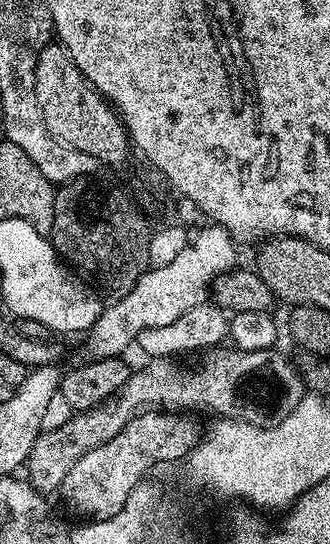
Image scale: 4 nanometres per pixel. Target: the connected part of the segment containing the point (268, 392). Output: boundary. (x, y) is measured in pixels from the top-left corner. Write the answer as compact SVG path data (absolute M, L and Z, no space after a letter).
M230 350L220 359L213 360L200 375L186 375L179 371L175 364L178 362L171 359L157 359L148 362L148 367L143 367L140 371L138 368L118 395L110 401L100 403L91 411L72 414L61 426L39 434L25 464L26 482L40 493L58 492L59 478L68 465L95 446L109 442L140 409L163 405L159 403L165 402L170 395L173 402L180 403L180 408L191 409L189 407L194 403L204 403L215 411L223 411L219 413L229 413L230 418L235 421L248 418L247 406L252 403L256 407L254 418L265 427L275 427L289 412L297 409L304 397L305 388L294 362L287 360L286 363L283 359L275 359L271 368L267 368L267 362L273 357L271 351Z

